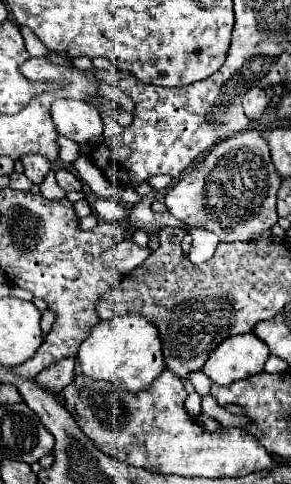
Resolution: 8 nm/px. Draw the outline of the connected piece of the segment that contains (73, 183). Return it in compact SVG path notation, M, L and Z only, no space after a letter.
M66 169L56 171L56 181L66 191L80 191L82 189L82 181L76 175L72 175L70 171L66 171Z

